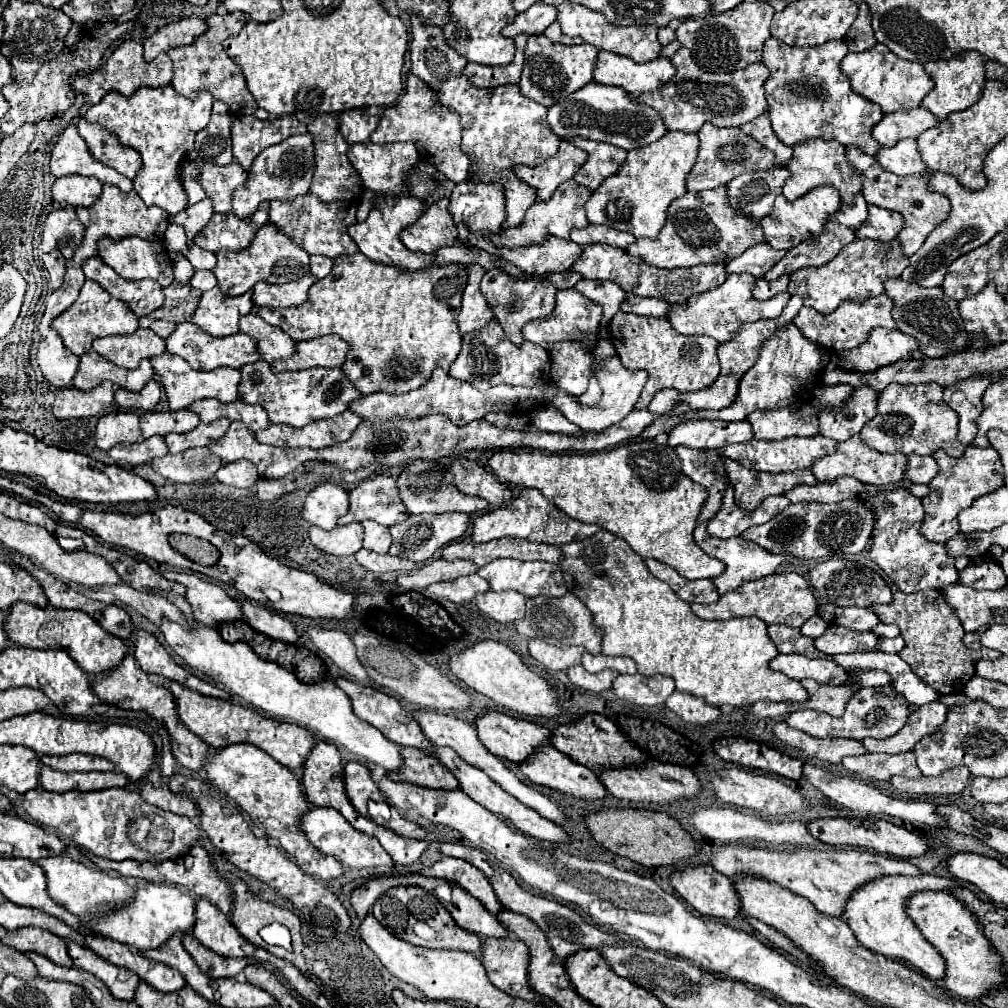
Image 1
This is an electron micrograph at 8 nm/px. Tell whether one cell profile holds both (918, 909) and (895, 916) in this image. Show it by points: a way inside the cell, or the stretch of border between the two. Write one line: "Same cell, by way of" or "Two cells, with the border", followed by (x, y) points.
Two cells, with the border (944, 958), (925, 940), (921, 931), (915, 926), (913, 920), (909, 918), (905, 902), (907, 902), (907, 898), (910, 898), (918, 891), (948, 891)

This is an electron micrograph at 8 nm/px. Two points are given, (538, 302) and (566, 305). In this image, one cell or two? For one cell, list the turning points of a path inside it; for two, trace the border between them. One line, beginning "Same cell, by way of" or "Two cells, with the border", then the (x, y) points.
Two cells, with the border (524, 341), (523, 328), (529, 322), (546, 318), (555, 310), (558, 290)

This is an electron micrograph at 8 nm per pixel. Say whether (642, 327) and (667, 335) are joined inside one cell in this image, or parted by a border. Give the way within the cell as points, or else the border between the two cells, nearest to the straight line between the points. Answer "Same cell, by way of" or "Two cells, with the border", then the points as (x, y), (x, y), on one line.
Same cell, by way of (646, 329)

